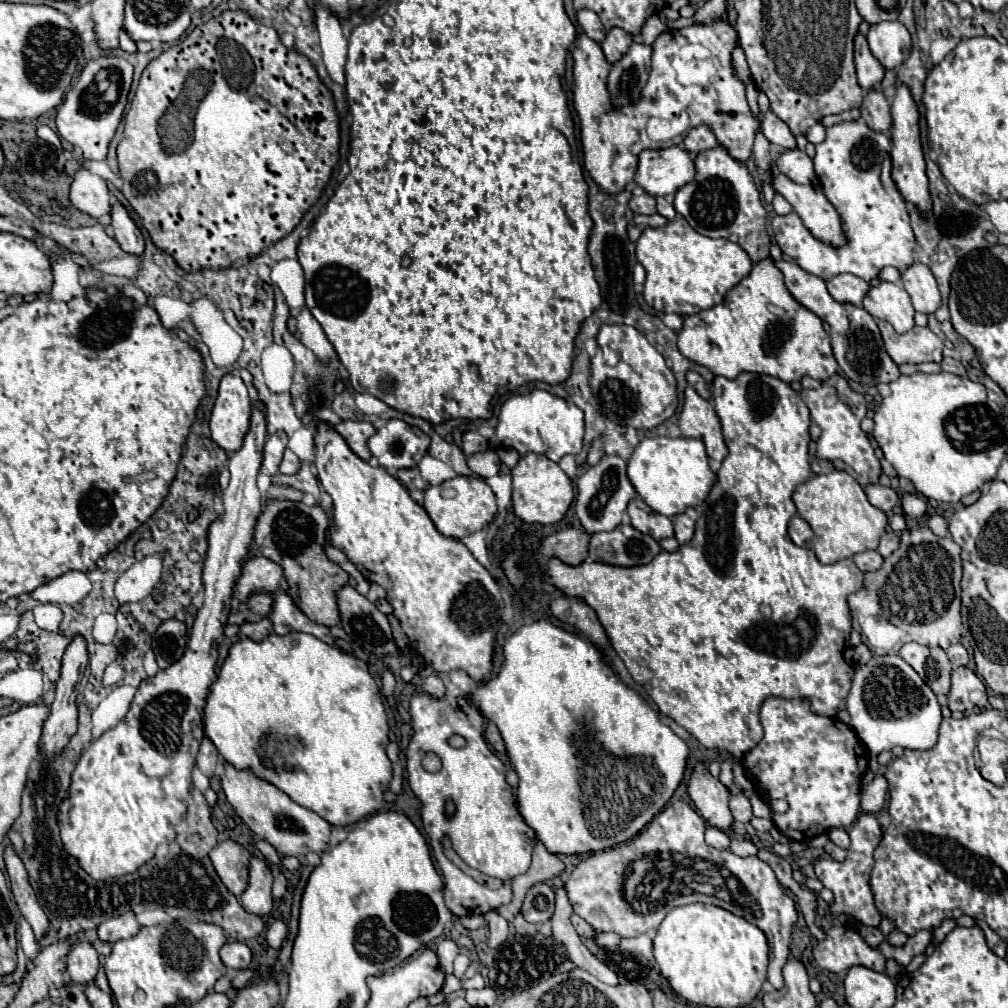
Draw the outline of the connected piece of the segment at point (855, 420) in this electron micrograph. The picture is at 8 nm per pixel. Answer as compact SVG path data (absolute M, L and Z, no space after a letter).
M845 382L845 402L837 396L837 390L831 388L829 384L823 384L819 390L805 390L803 388L801 398L811 412L811 420L815 420L821 428L821 436L817 440L817 458L845 464L845 468L857 476L857 482L861 486L869 486L869 484L879 482L881 464L873 454L873 446L871 446L867 434L859 426L867 414L865 398L857 392L853 396L853 392L847 388L847 382Z

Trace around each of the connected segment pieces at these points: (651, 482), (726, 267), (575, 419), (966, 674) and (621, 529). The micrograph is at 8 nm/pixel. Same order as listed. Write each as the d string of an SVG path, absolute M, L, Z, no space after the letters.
M647 436L643 438L627 460L627 476L635 492L647 506L663 516L675 516L689 506L697 506L709 494L715 474L709 468L709 456L705 444L697 438L669 438Z
M677 218L665 228L647 228L637 240L637 262L645 268L647 280L643 288L645 302L657 312L675 312L689 316L701 308L711 308L725 296L725 288L733 288L751 272L751 260L739 244L729 240L713 240L693 232L693 228Z
M531 390L525 396L513 394L501 406L499 424L495 428L491 446L504 443L521 455L533 452L558 463L561 456L579 454L583 448L583 412L575 404L569 404L547 390Z
M965 666L955 668L951 676L951 692L947 696L951 712L971 712L973 708L986 708L988 695L985 684L977 674Z
M617 526L611 532L597 532L589 542L589 558L611 566L649 564L661 546L651 536L637 532L633 526Z

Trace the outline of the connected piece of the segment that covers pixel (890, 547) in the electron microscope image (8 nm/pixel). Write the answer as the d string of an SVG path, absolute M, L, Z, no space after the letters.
M885 532L883 536L881 536L881 544L879 544L879 548L877 548L877 552L883 556L883 558L887 558L891 552L895 552L899 548L899 536L895 534L895 532Z

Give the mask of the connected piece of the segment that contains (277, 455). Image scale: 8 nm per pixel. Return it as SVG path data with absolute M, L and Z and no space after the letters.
M275 432L269 436L265 450L263 450L263 466L261 472L275 476L279 472L279 464L283 460L283 450L287 448L287 434L285 432Z

